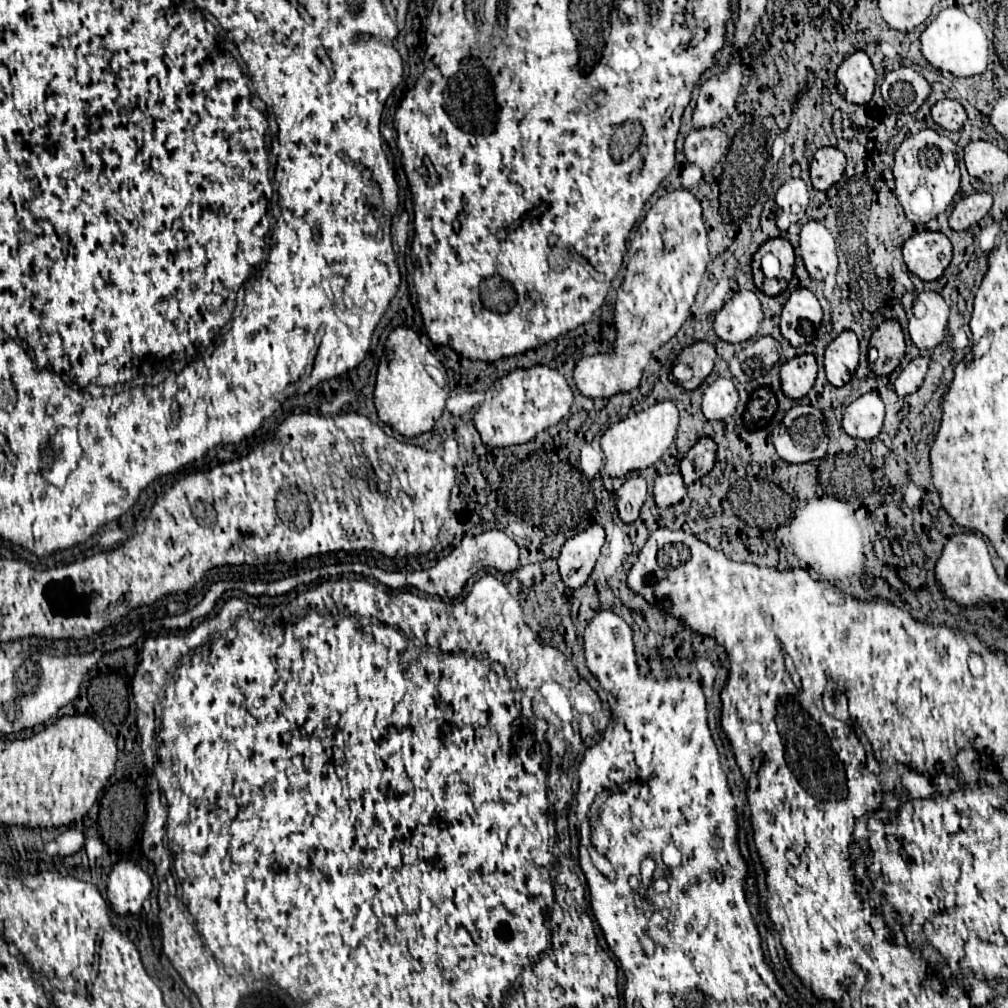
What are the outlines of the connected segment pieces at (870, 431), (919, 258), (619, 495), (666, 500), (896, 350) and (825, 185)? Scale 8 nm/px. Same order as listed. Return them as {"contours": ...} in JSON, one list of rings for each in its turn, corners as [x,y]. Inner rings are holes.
{"contours":[[[[862,394],[844,412],[842,426],[852,438],[872,440],[880,434],[884,422],[884,404],[878,394]]],[[[922,230],[904,242],[904,262],[920,280],[938,280],[952,260],[952,244],[942,232]]],[[[630,476],[616,490],[616,508],[624,522],[634,522],[646,500],[646,480],[642,476]]],[[[664,474],[658,476],[654,482],[654,500],[658,508],[666,508],[678,504],[686,496],[686,484],[682,482],[680,474]]],[[[884,320],[872,334],[870,346],[878,350],[878,360],[872,364],[872,370],[878,376],[888,376],[904,358],[904,334],[898,320]]],[[[820,148],[810,162],[810,180],[814,190],[828,190],[834,186],[846,168],[846,158],[836,148]]]]}

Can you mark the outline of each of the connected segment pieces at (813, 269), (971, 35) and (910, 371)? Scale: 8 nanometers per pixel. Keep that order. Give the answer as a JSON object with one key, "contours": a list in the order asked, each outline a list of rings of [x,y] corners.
{"contours":[[[[810,220],[802,226],[800,254],[812,278],[824,280],[828,274],[836,274],[836,268],[838,268],[836,242],[820,222]]],[[[944,8],[920,34],[920,42],[922,42],[924,58],[944,74],[962,78],[962,76],[982,74],[986,70],[988,38],[982,26],[960,8]]],[[[918,356],[918,358],[908,362],[908,366],[900,372],[900,376],[894,382],[894,388],[896,388],[898,396],[912,394],[912,392],[916,392],[922,386],[924,374],[928,370],[928,362],[930,362],[928,356]]]]}

